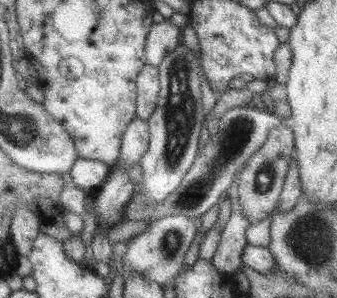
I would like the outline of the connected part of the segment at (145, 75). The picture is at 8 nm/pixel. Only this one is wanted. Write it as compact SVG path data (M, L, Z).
M145 66L135 79L135 118L147 120L152 115L159 94L159 75L156 67Z

